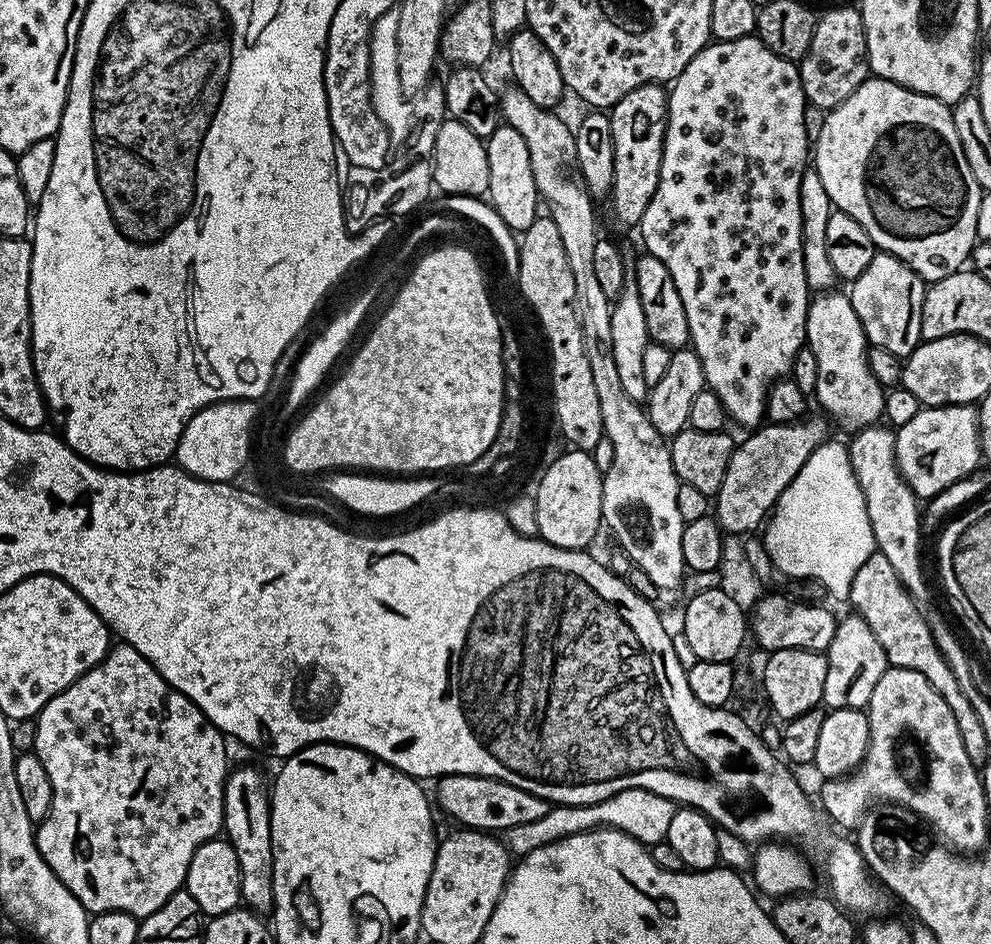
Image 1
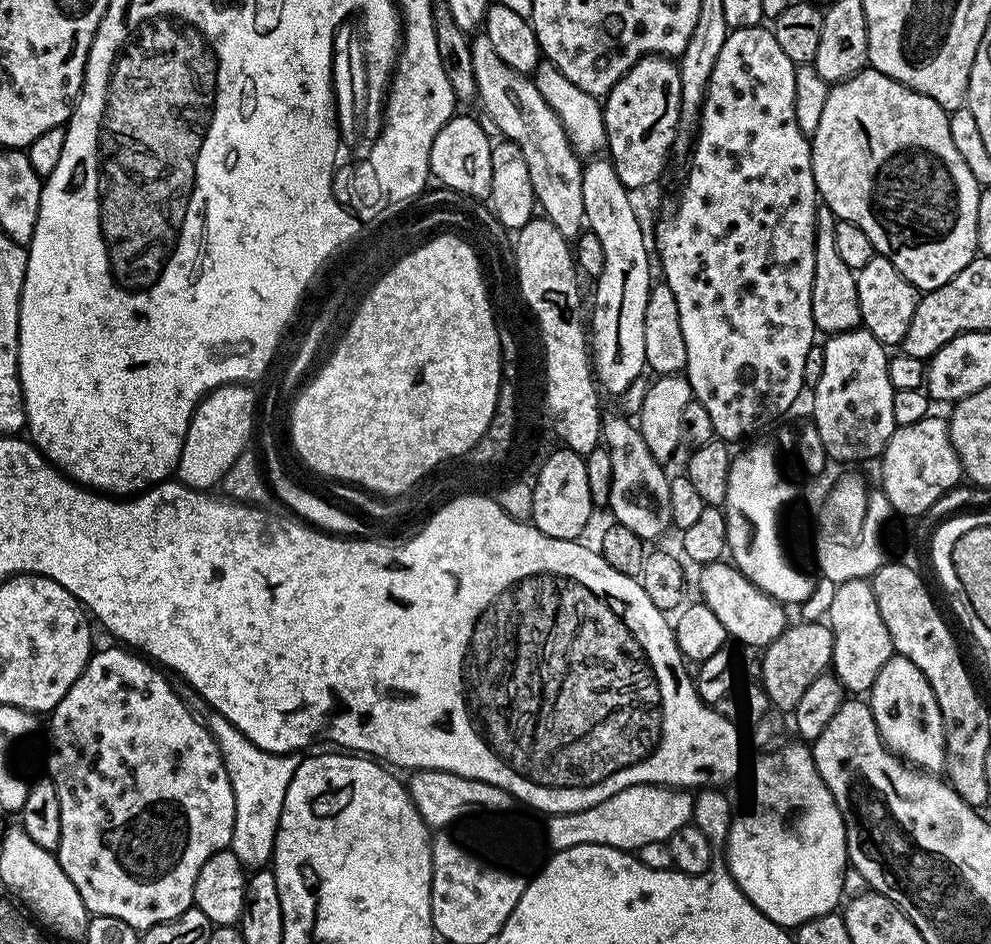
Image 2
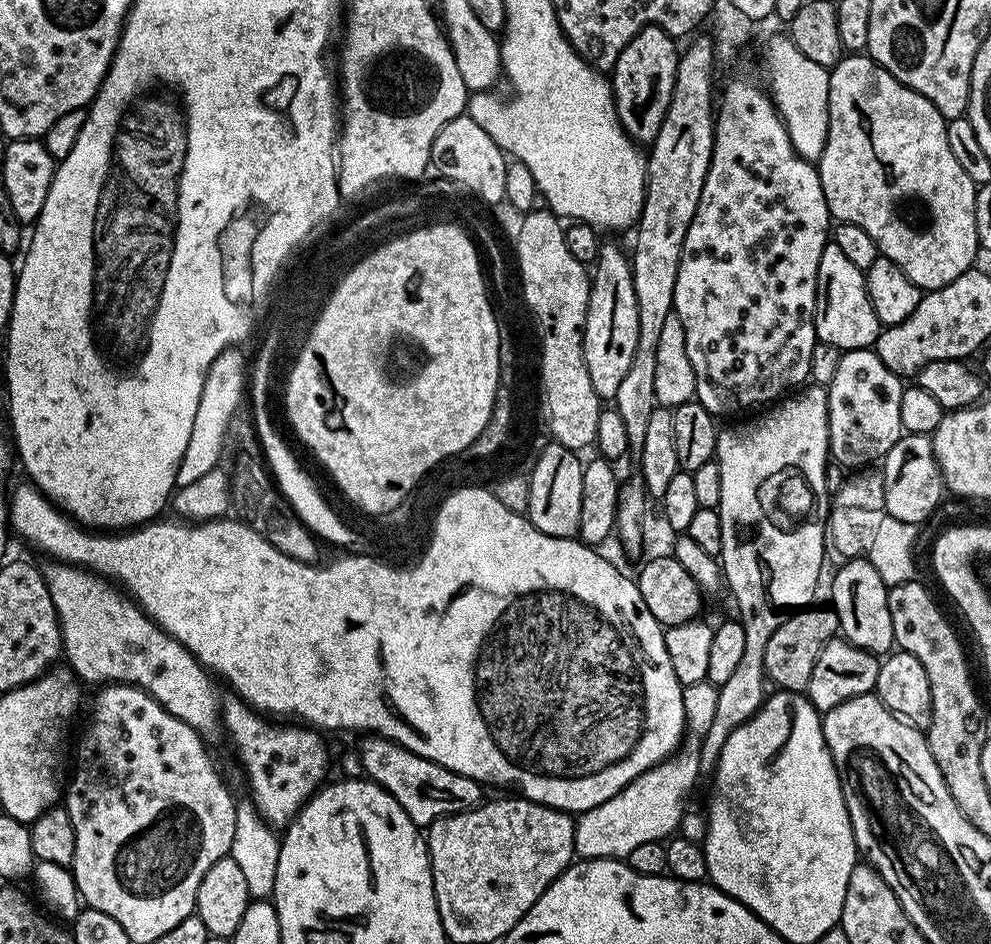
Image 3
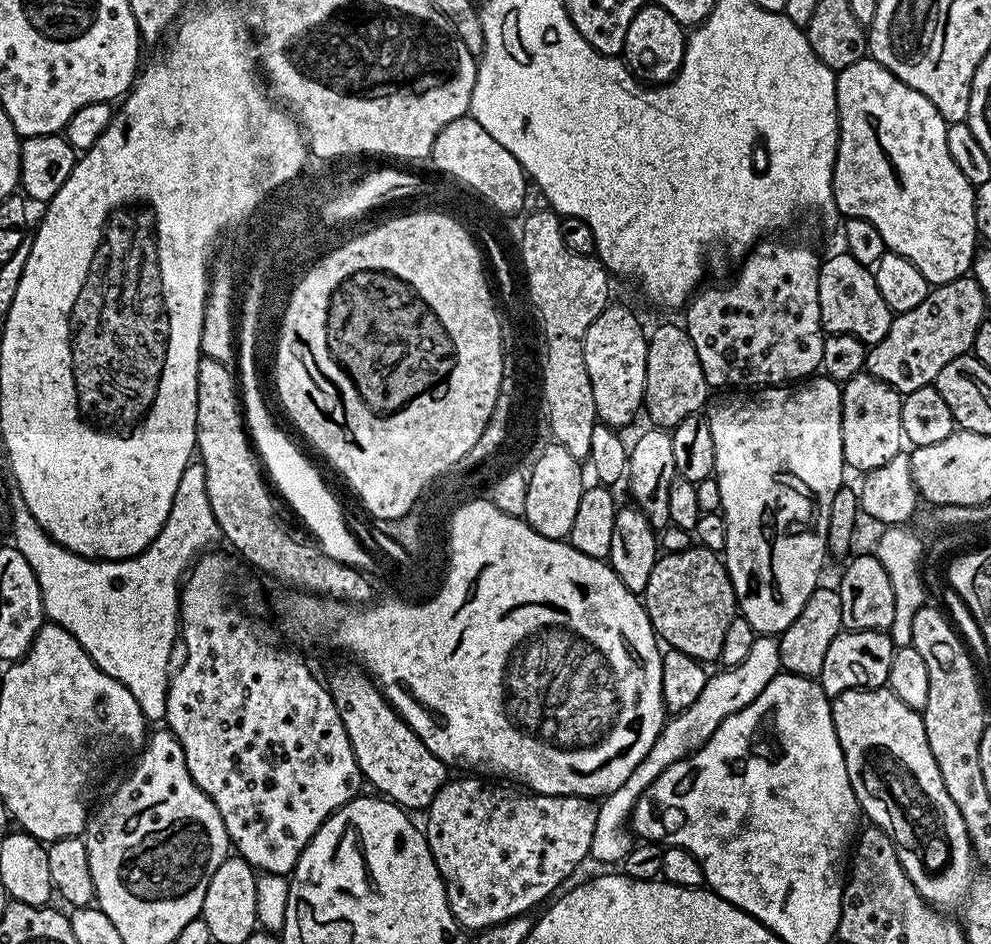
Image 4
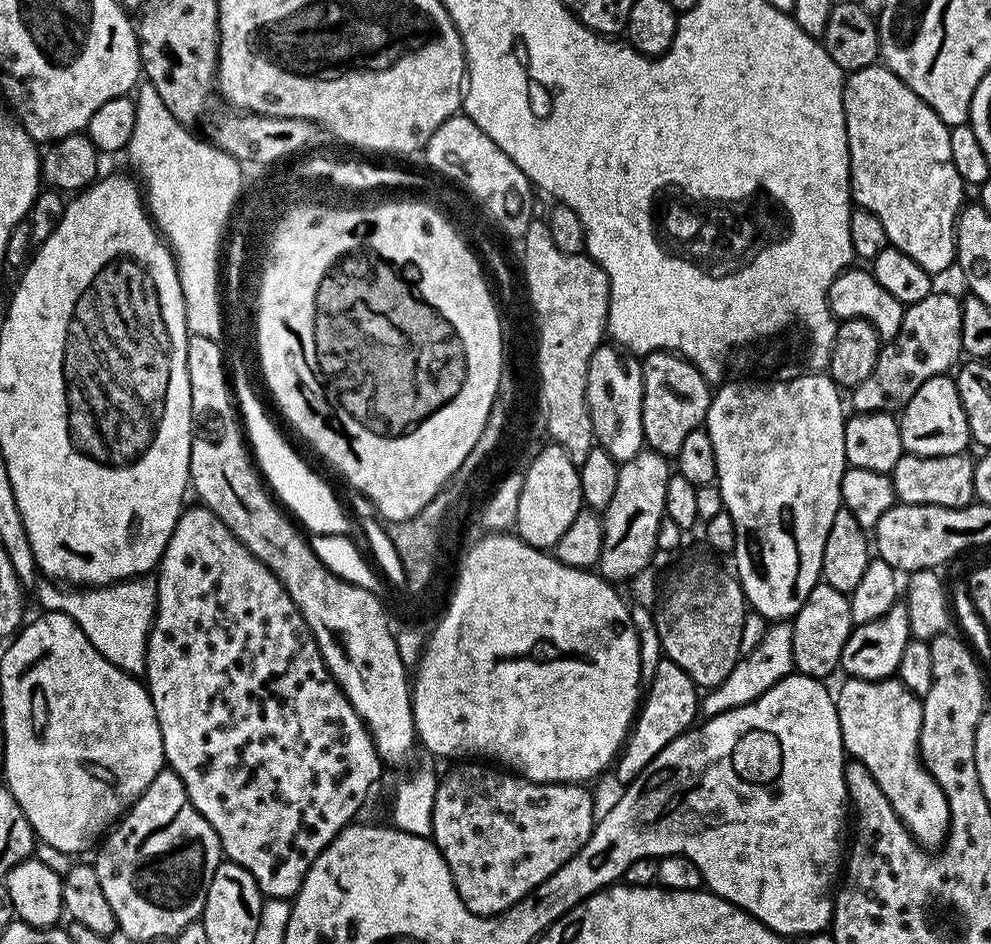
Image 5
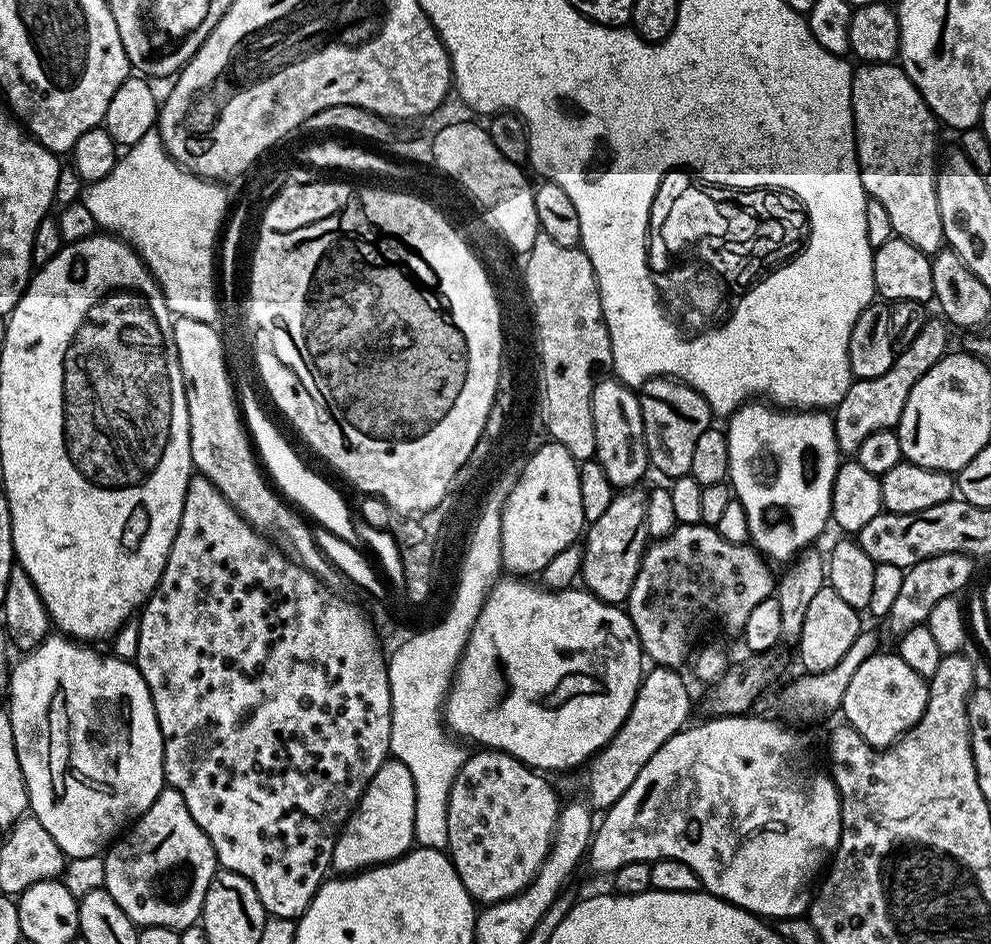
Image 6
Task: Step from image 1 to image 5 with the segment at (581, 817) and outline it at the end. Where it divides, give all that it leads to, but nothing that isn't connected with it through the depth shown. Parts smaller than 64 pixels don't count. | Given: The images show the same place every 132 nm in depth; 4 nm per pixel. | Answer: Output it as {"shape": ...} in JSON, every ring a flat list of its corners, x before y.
{"shape":[[788,622,769,623,766,634,758,646,754,646,752,652,741,655,740,660,726,678,717,688,707,689,702,696,702,712,705,717,717,716,723,712,728,712,731,708,741,708,747,704,752,704,770,690,783,678,783,676,793,675,792,667,792,626]]}

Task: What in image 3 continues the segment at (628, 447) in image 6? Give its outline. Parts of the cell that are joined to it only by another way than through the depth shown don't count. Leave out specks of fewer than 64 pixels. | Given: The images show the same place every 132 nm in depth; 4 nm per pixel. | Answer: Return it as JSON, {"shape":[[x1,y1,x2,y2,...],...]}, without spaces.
{"shape":[[604,242,590,276,588,313,584,323,584,361,590,382,594,382,594,390,601,401,611,401,618,394,618,385,626,370,630,370,630,358,634,358,634,346,638,346,638,302,634,294,632,265,625,249,623,252,618,245]]}

